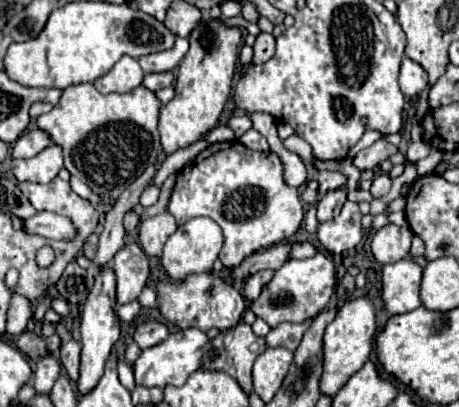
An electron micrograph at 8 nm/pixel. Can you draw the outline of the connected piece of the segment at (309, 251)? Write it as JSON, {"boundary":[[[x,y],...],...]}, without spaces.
{"boundary":[[[302,243],[302,245],[294,245],[290,257],[292,259],[306,259],[306,257],[314,257],[316,255],[316,247],[312,243]]]}

